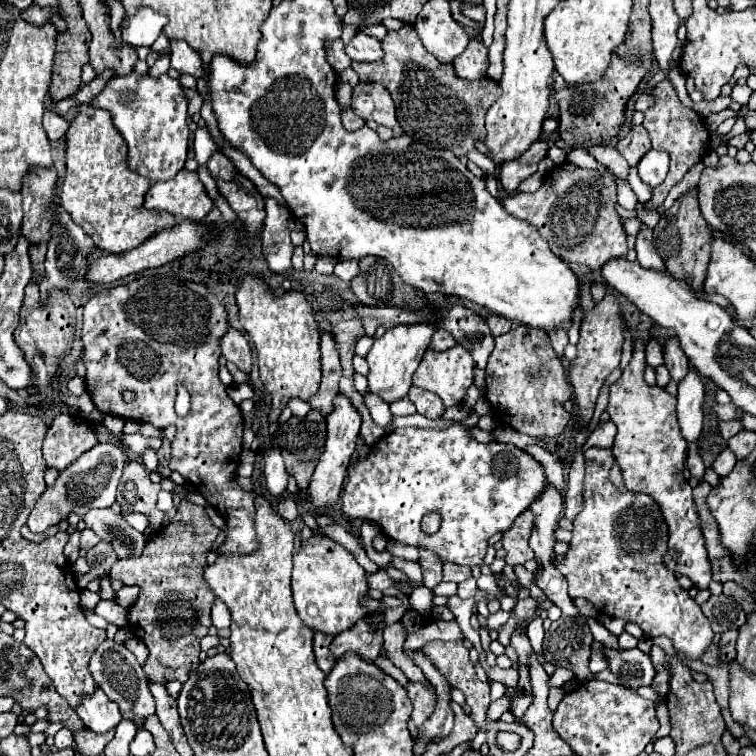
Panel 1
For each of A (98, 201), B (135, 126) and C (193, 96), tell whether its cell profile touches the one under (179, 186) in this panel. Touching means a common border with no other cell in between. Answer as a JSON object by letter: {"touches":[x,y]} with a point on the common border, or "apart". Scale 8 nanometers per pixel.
{"A":{"touches":[156,209]},"B":{"touches":[170,178]},"C":"apart"}

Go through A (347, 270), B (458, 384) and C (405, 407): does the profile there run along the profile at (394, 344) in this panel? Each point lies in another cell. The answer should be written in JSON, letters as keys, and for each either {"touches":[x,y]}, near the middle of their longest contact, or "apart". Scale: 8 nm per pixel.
{"A":"apart","B":{"touches":[417,367]},"C":{"touches":[397,399]}}

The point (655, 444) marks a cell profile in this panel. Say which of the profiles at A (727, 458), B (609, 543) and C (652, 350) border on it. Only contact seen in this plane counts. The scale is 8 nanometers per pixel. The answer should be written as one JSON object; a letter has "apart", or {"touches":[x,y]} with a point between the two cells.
{"A":"apart","B":{"touches":[666,525]},"C":{"touches":[644,353]}}

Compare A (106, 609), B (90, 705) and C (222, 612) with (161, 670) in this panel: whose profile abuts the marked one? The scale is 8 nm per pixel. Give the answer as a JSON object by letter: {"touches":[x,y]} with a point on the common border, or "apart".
{"A":{"touches":[126,618]},"B":"apart","C":{"touches":[210,612]}}

